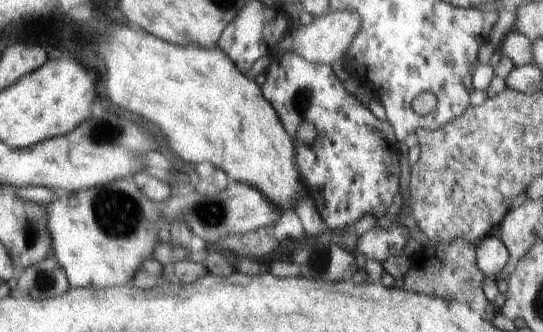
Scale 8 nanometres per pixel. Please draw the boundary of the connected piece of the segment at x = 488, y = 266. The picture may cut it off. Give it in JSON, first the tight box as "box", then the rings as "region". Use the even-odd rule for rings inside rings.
{"box":[475,236,510,276],"region":[[[487,236],[475,245],[477,266],[484,275],[495,276],[503,270],[510,254],[502,239]]]}

